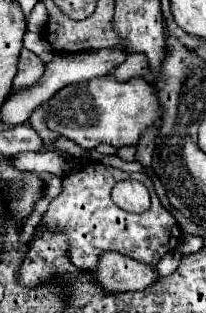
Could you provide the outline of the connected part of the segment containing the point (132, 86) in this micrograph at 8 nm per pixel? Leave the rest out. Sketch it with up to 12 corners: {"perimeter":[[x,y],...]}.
{"perimeter":[[143,77],[69,85],[49,127],[83,149],[135,145],[159,123]]}

